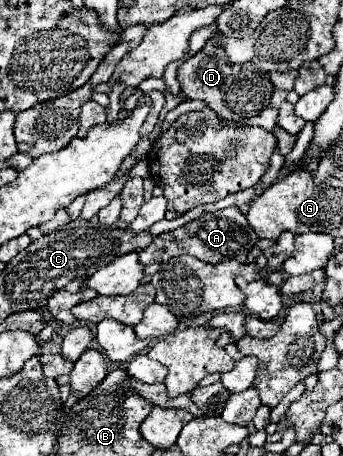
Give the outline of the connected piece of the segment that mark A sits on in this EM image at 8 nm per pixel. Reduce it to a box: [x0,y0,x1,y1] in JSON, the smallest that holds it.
[140,207,258,265]

